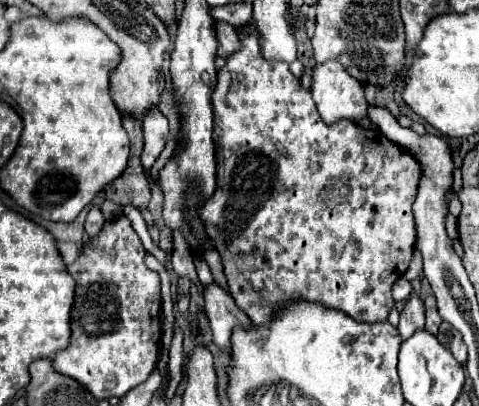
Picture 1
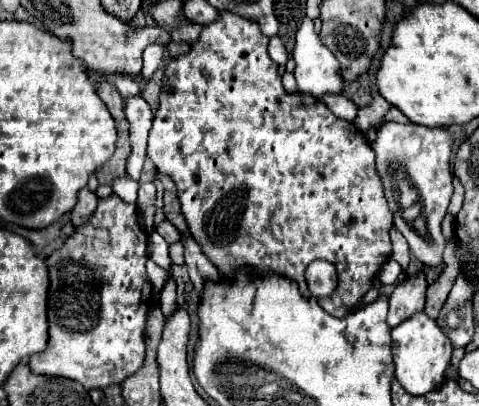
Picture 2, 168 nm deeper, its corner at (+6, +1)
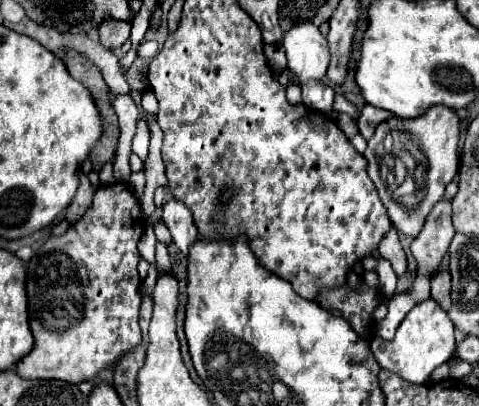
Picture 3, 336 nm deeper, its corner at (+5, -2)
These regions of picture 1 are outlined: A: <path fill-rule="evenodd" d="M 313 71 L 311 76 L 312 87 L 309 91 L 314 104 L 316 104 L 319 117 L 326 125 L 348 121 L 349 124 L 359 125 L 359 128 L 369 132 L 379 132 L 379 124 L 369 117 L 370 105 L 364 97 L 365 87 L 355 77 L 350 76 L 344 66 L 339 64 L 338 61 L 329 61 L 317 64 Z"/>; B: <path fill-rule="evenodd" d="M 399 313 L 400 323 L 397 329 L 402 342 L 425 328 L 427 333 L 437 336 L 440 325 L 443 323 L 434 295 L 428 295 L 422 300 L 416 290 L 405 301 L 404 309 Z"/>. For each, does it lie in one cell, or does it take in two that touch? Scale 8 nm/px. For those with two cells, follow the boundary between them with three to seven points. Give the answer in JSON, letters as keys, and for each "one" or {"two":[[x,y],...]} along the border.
{"A":"one","B":{"two":[[423,300],[424,314],[425,327]]}}

